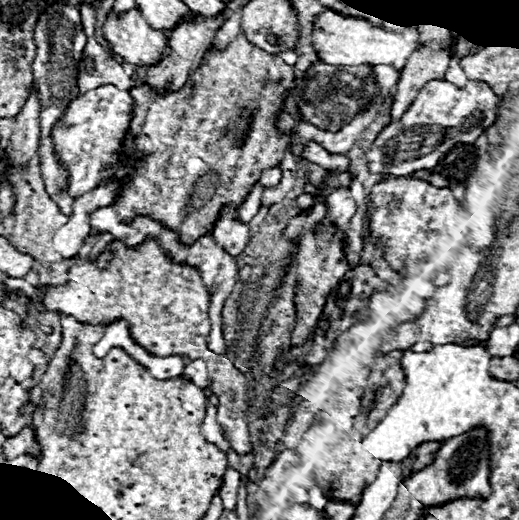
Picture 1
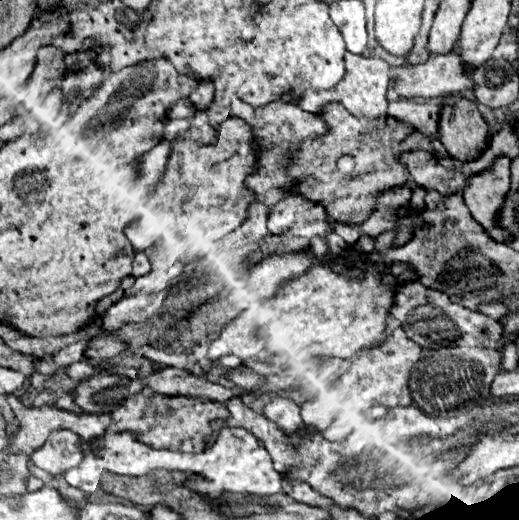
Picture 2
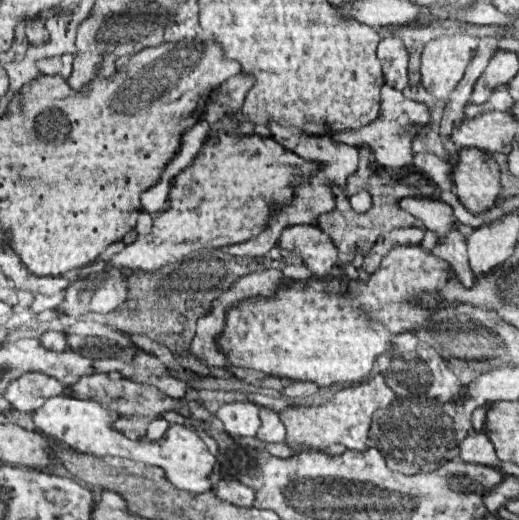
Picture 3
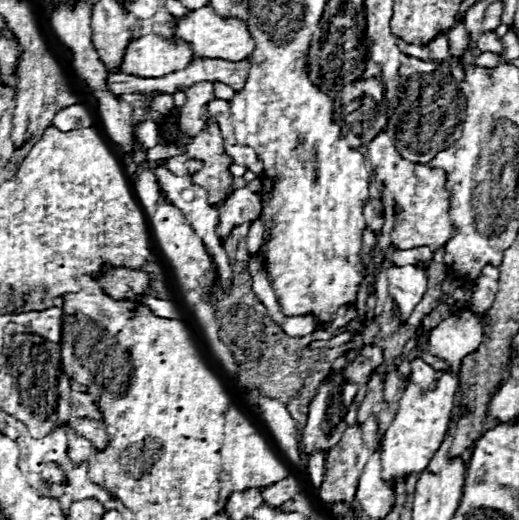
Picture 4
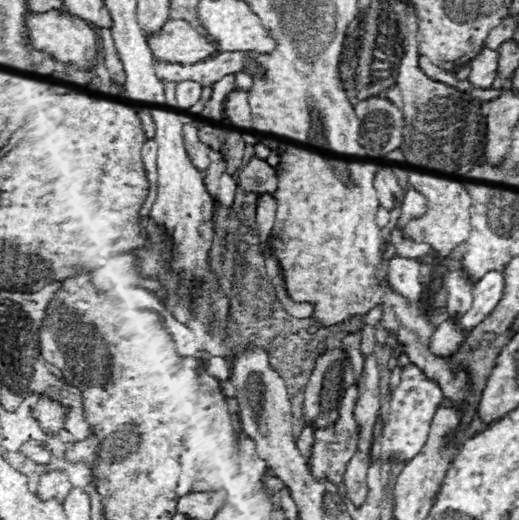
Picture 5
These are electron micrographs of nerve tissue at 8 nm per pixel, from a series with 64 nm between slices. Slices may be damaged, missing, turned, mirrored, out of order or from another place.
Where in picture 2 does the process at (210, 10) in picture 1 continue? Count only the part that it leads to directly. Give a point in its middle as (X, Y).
(482, 33)

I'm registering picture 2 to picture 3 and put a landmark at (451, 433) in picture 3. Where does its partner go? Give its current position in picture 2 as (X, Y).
(482, 372)

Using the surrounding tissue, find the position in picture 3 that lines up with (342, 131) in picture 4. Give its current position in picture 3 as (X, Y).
(394, 351)

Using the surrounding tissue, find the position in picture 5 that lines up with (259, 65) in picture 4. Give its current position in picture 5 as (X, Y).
(286, 66)

